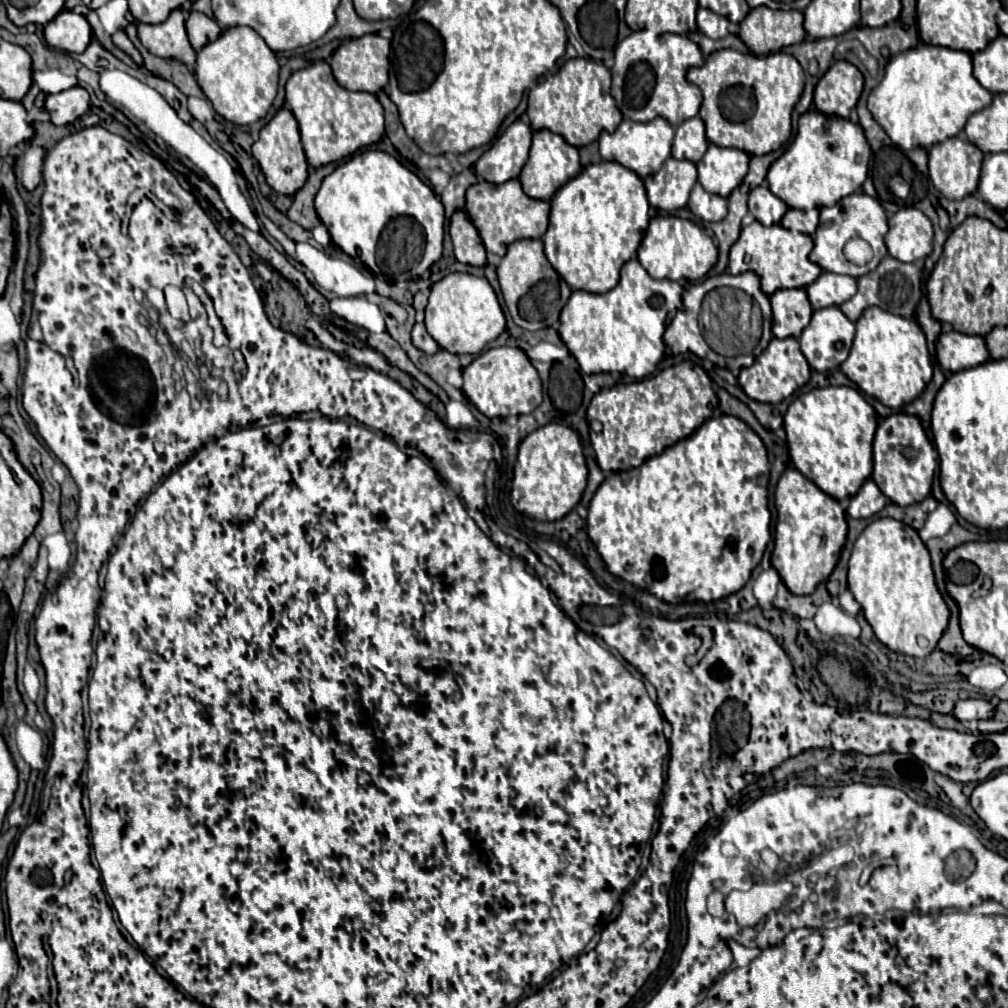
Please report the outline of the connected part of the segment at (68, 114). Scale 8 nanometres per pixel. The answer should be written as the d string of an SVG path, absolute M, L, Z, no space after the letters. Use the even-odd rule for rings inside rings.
M71 87L57 95L47 95L45 107L55 125L67 125L89 111L89 93L83 87Z

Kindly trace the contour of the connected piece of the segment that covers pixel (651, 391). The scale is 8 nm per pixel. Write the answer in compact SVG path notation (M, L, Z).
M691 361L663 369L659 375L637 383L619 383L601 389L587 409L587 421L593 425L593 431L589 431L591 445L599 467L615 473L639 467L645 459L689 437L705 419L713 417L713 407L717 409L713 399L715 391L709 375Z

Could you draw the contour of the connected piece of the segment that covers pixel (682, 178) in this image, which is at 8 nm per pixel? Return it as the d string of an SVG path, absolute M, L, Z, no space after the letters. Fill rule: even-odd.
M669 157L661 171L643 179L649 203L663 211L681 209L689 201L689 193L697 183L697 167L691 161Z

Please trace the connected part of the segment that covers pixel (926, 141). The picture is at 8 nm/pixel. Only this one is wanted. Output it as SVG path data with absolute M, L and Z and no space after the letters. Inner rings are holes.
M921 43L889 61L881 83L871 91L867 107L891 141L907 151L955 137L965 127L969 115L991 105L991 99L991 91L983 89L973 77L967 51Z

